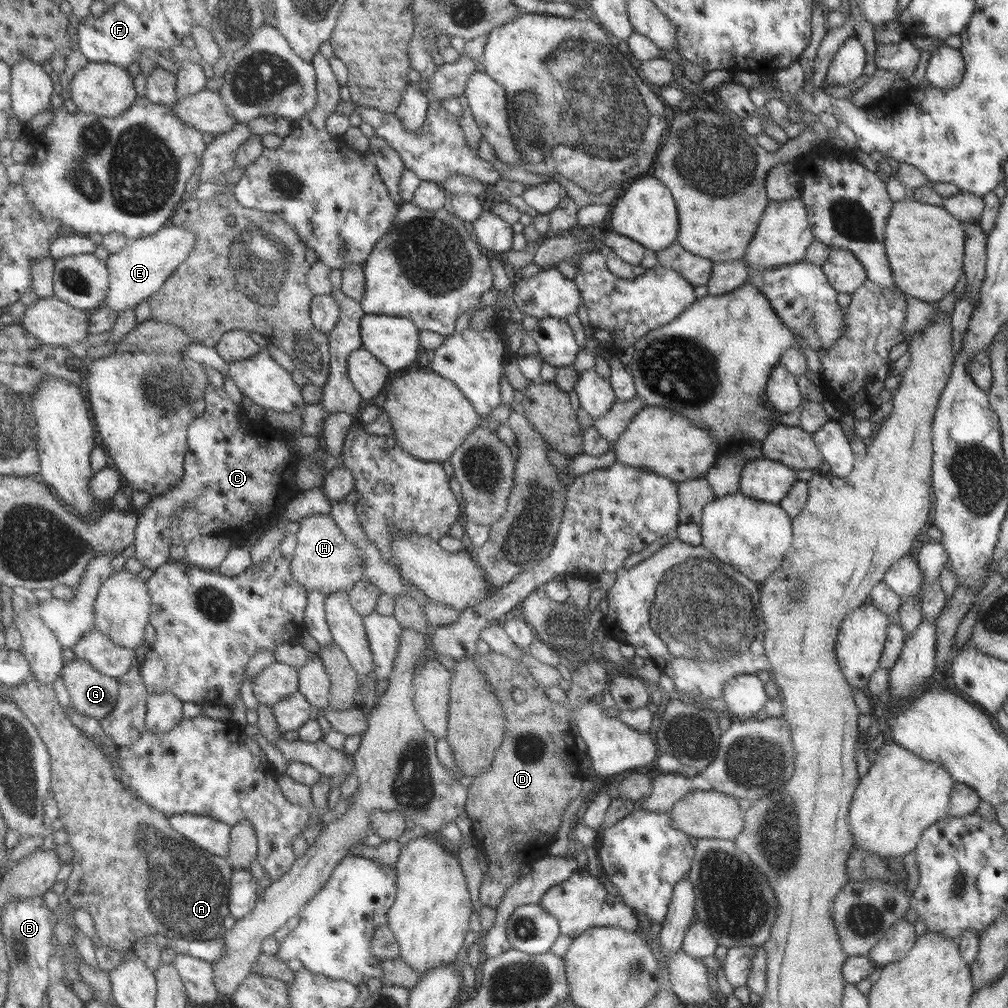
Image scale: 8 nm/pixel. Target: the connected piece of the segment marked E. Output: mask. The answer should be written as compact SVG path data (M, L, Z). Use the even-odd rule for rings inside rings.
M171 223L154 235L131 239L122 252L111 253L106 260L111 272L111 286L105 304L119 314L149 301L165 286L177 267L187 261L196 247L197 234L193 230Z

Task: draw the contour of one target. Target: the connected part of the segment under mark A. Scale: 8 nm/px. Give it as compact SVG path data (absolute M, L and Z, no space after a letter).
M31 678L15 686L7 696L13 698L37 725L48 746L53 798L59 808L59 820L69 832L68 844L74 852L71 861L74 868L66 880L64 898L71 906L90 913L101 943L115 948L123 956L135 940L157 933L187 941L212 940L217 933L223 933L223 922L231 914L230 892L234 876L231 862L192 843L171 826L170 817L127 791L125 784L117 779L113 761L107 759L102 748L82 732L61 706L54 685Z

